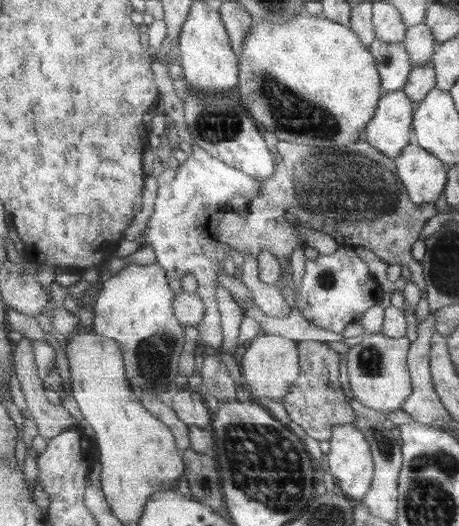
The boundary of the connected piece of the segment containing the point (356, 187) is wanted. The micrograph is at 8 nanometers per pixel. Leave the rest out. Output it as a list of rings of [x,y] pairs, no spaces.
[[[360,139],[359,142],[354,142],[349,146],[349,148],[318,147],[301,143],[293,144],[293,142],[279,142],[279,144],[277,144],[277,148],[279,148],[279,160],[277,160],[279,168],[277,168],[277,172],[274,172],[273,176],[270,179],[262,181],[262,187],[259,196],[250,200],[250,210],[247,217],[240,218],[230,215],[226,216],[224,227],[221,228],[223,241],[230,245],[234,250],[243,254],[243,256],[245,256],[245,254],[252,254],[257,260],[259,259],[259,255],[264,250],[270,250],[275,256],[277,256],[277,259],[279,259],[284,269],[285,266],[287,266],[287,263],[289,263],[289,256],[291,256],[291,254],[295,252],[295,248],[297,248],[299,244],[304,245],[302,236],[300,235],[300,232],[295,228],[293,222],[293,219],[298,218],[296,220],[298,224],[303,224],[307,228],[314,228],[315,230],[327,231],[331,236],[336,238],[336,241],[340,245],[346,244],[348,247],[354,247],[356,249],[363,245],[365,248],[369,248],[369,250],[375,252],[375,254],[379,256],[379,258],[381,258],[388,264],[398,264],[400,266],[408,267],[412,277],[410,280],[417,283],[417,286],[421,288],[423,297],[428,296],[422,261],[417,261],[415,260],[415,258],[413,258],[413,254],[411,254],[411,248],[413,248],[413,244],[415,244],[415,242],[420,239],[420,236],[422,236],[422,232],[423,229],[426,228],[427,221],[430,221],[431,218],[433,218],[435,214],[437,214],[437,204],[435,204],[435,202],[432,202],[419,205],[412,201],[412,198],[410,197],[410,194],[407,190],[407,187],[404,185],[402,178],[399,178],[398,166],[395,164],[395,161],[391,157],[388,157],[385,153],[382,153],[378,148],[375,148],[369,141],[365,139]]]

